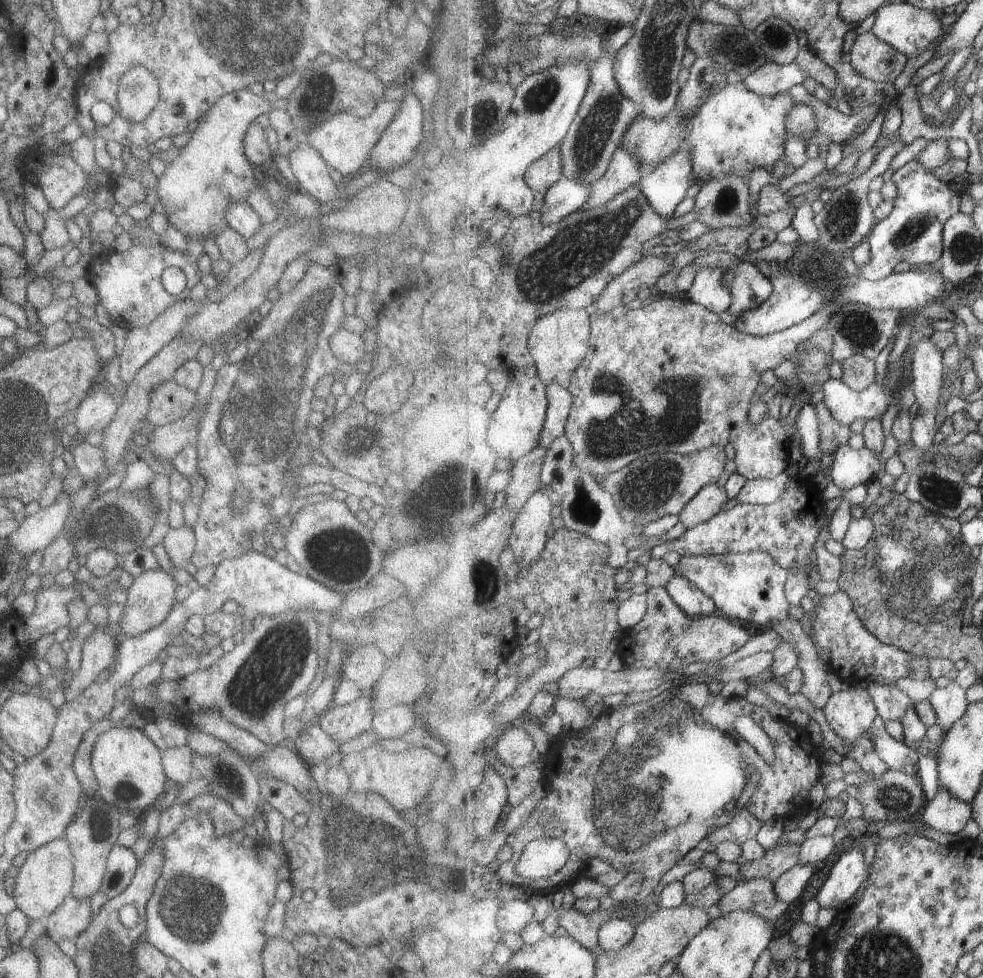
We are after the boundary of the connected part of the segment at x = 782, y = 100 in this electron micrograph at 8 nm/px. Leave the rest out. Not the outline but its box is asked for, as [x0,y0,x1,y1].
[622,80,796,186]

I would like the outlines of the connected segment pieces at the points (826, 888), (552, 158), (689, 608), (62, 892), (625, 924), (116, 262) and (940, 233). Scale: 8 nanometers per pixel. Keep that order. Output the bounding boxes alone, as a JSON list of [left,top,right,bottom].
[[815,847,870,909],[525,146,564,196],[665,575,719,617],[12,837,72,921],[598,918,636,952],[87,237,204,330],[856,160,961,281]]

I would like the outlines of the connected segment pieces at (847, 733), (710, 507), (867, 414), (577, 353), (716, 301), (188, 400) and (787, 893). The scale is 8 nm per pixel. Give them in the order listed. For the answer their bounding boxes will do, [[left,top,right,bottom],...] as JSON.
[[823,684,878,743],[680,483,729,530],[820,365,911,425],[529,309,591,389],[685,267,733,312],[144,379,197,427],[774,865,816,904]]

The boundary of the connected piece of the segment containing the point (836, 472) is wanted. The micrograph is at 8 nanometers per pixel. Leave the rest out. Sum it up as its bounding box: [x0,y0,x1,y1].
[832,445,885,491]

